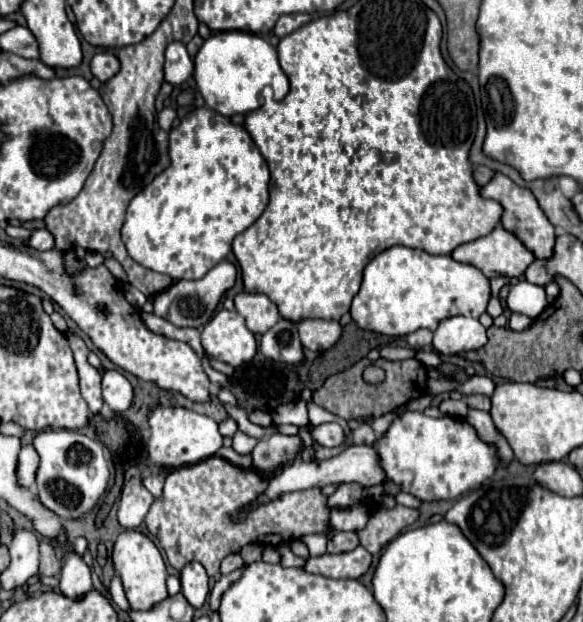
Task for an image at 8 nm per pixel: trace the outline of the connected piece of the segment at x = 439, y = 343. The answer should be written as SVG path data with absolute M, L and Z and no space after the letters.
M453 316L439 324L433 338L433 348L439 354L455 356L469 350L479 350L487 344L485 328L477 318Z

